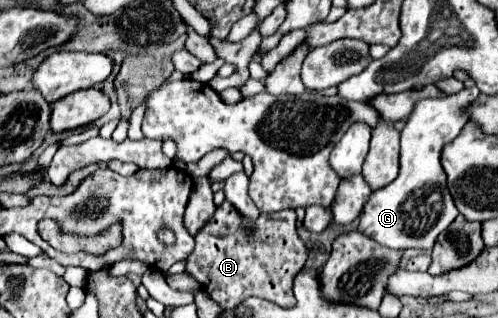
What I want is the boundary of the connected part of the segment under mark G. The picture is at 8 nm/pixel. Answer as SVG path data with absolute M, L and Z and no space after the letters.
M478 87L462 89L436 99L420 99L400 139L400 175L386 187L374 191L360 215L358 231L392 249L422 247L432 251L436 237L456 219L458 209L446 189L446 173L440 165L442 147L458 137L468 123L468 107L480 95Z

